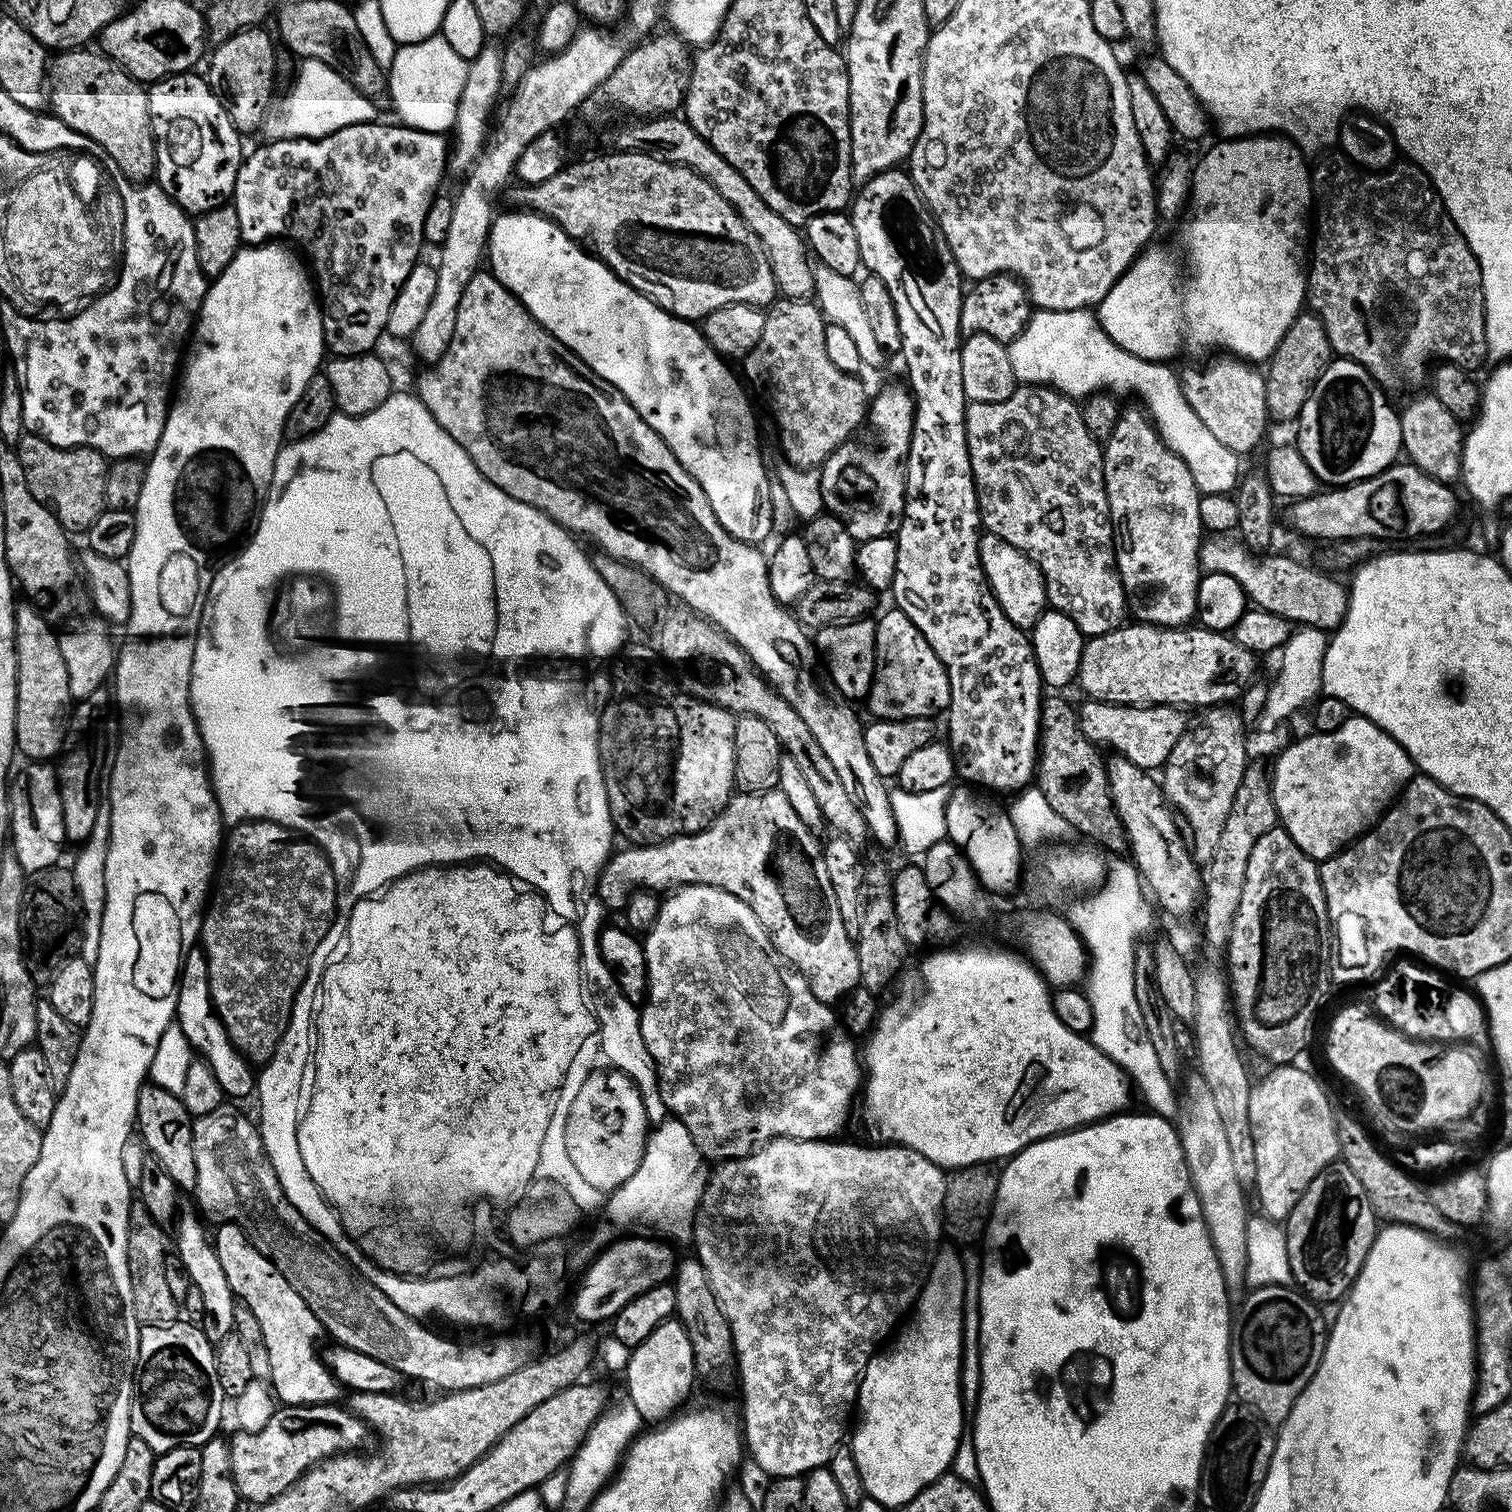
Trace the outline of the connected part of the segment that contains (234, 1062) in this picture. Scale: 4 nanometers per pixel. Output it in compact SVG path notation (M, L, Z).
M189 947L180 965L180 983L176 990L175 1023L180 1025L182 1034L188 1040L188 1047L199 1059L214 1070L214 1078L222 1086L225 1097L248 1096L254 1092L254 1068L232 1044L224 1024L216 1017L216 1007L210 998L208 981L208 963L204 957L203 947Z

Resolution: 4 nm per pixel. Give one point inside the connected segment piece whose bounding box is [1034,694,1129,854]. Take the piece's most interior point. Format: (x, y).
(1073, 779)

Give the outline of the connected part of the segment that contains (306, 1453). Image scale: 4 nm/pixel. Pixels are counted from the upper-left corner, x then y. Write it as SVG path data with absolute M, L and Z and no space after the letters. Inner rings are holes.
M335 1403L331 1404L294 1404L280 1406L273 1411L270 1422L262 1426L257 1432L237 1431L236 1437L231 1437L228 1449L230 1450L230 1466L232 1467L232 1480L236 1484L241 1497L245 1501L253 1500L256 1506L274 1499L282 1490L286 1490L292 1483L299 1480L305 1472L310 1471L321 1460L337 1454L348 1454L353 1450L360 1450L364 1439L370 1436L370 1429L359 1416L353 1416L347 1407L341 1408Z

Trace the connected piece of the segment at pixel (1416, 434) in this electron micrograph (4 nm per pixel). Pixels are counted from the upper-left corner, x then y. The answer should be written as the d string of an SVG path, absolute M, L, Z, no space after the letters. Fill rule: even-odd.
M1424 394L1413 395L1413 400L1405 406L1404 412L1402 408L1399 413L1403 455L1434 479L1452 482L1452 479L1460 476L1460 456L1464 453L1465 429L1461 421L1456 420L1436 396L1420 395Z

